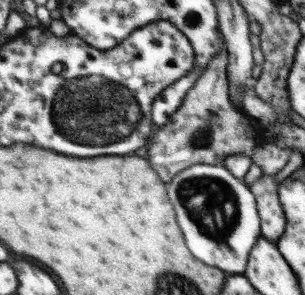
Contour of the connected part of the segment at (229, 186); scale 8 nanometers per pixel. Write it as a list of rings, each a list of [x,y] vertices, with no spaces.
[[[197,164],[182,171],[181,174],[178,175],[178,177],[174,177],[166,187],[170,187],[170,199],[174,199],[174,208],[178,211],[177,221],[178,223],[182,223],[182,231],[186,231],[186,243],[190,245],[189,250],[193,252],[199,260],[202,260],[202,263],[221,269],[225,271],[226,275],[243,274],[248,263],[249,253],[261,237],[261,219],[257,210],[257,203],[254,194],[244,181],[234,177],[223,165]]]

